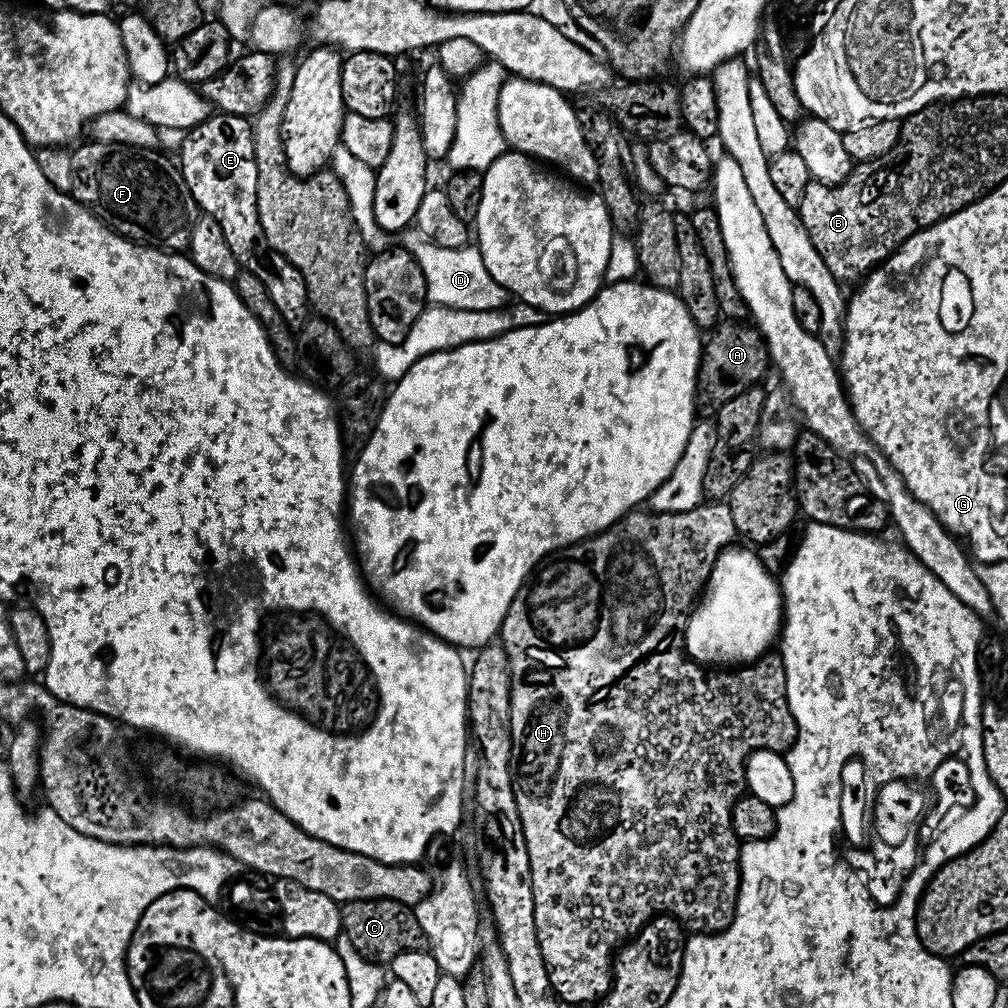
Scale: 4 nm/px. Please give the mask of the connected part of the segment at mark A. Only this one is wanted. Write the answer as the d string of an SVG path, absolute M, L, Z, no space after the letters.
M725 319L711 329L710 335L700 353L700 369L696 371L696 403L708 414L715 414L730 398L759 385L770 361L764 335L751 323Z

